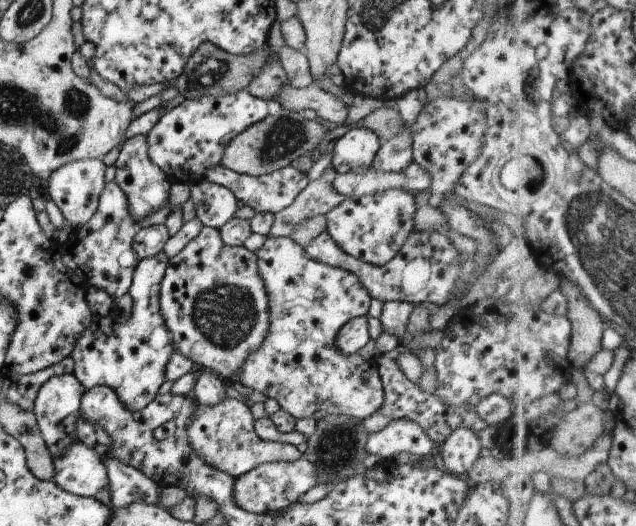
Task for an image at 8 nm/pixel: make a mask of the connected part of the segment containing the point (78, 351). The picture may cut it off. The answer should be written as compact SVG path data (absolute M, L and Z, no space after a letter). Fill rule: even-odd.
M163 250L139 259L127 291L132 299L131 311L126 316L115 309L102 316L93 315L89 327L81 332L70 353L74 363L72 374L85 390L95 386L110 387L128 410L143 409L157 395L157 389L165 381L166 363L174 352L172 335L158 304L160 283L167 264L168 257Z

